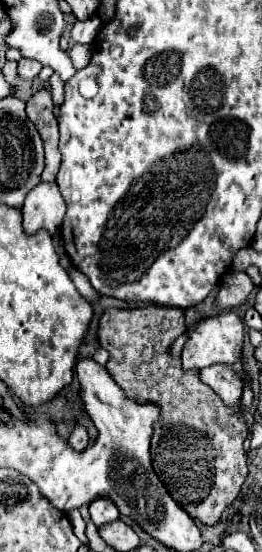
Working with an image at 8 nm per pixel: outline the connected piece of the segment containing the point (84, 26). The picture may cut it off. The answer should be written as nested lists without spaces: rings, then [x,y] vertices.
[[[93,16],[91,20],[77,20],[73,18],[73,26],[71,26],[71,38],[77,44],[91,44],[95,40],[95,36],[99,34],[103,22],[99,16]]]

